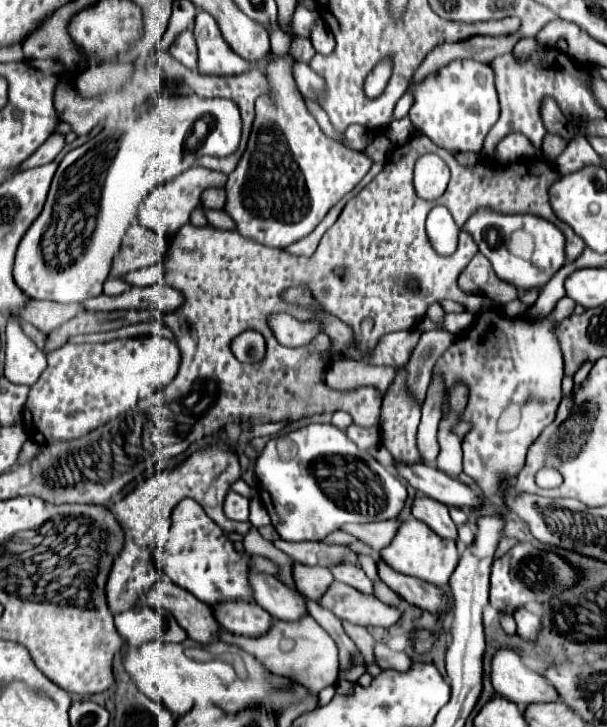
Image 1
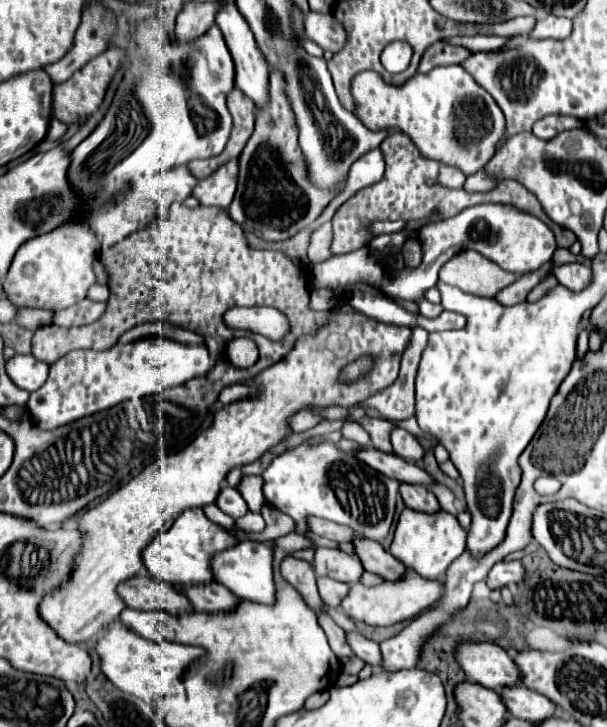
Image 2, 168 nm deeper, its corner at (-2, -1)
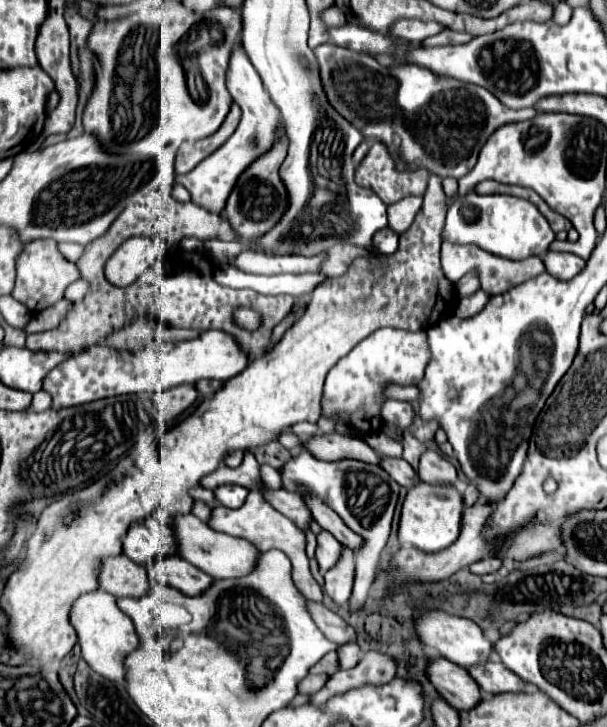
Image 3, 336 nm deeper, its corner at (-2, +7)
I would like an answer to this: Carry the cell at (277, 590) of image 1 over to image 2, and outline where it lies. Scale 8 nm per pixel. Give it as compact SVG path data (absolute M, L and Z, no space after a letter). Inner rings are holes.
M242 541L224 553L216 553L210 561L214 581L228 587L238 599L256 603L274 603L274 581L272 581L272 549L262 543Z

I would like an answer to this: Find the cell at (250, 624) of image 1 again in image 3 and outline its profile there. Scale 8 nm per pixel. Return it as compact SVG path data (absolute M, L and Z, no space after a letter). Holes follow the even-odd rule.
M158 557L148 573L156 583L170 585L190 597L204 593L214 583L210 575L180 557Z

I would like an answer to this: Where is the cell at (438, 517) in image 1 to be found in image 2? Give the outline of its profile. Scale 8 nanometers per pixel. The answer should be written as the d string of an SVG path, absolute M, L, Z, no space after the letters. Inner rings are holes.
M402 483L400 485L400 495L406 503L406 507L414 509L414 511L426 511L426 513L434 513L438 511L438 501L436 497L428 491L428 487L424 485L410 485L410 483Z

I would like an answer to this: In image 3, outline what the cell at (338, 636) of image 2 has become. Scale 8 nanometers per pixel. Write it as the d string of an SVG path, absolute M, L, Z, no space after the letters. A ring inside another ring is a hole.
M250 491L246 497L246 503L240 509L228 509L218 505L216 509L212 509L212 519L208 523L212 529L234 535L234 537L242 537L248 539L250 543L254 543L260 551L268 551L268 549L280 549L284 551L290 561L292 561L292 579L298 587L298 591L314 603L322 603L322 591L318 587L318 583L314 581L314 577L310 575L308 569L308 557L304 553L306 547L306 533L302 529L298 529L286 515L278 513L258 491Z

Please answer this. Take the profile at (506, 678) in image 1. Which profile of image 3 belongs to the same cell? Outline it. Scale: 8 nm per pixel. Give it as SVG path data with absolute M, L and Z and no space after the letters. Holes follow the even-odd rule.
M430 611L430 613L422 615L416 623L416 631L430 649L438 651L444 659L448 659L464 669L470 669L472 665L478 665L478 663L486 663L486 659L490 659L490 655L494 651L494 643L490 643L484 637L482 629L474 621L464 619L464 617L454 617L454 615L442 613L442 611Z

